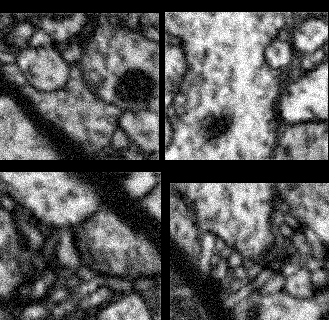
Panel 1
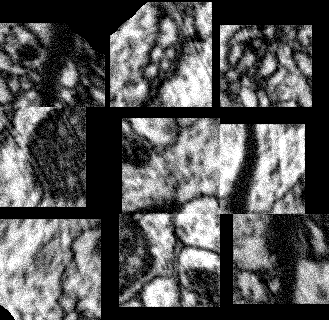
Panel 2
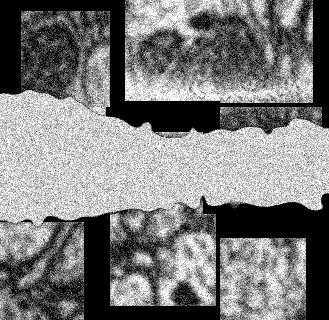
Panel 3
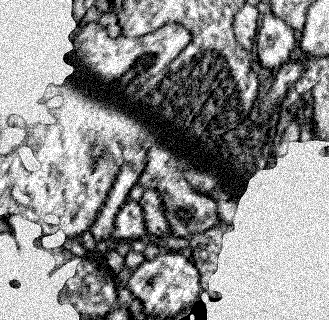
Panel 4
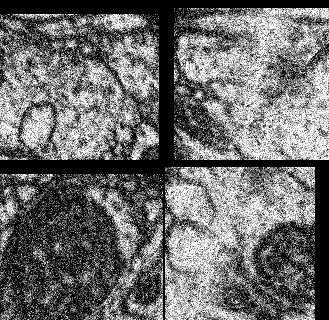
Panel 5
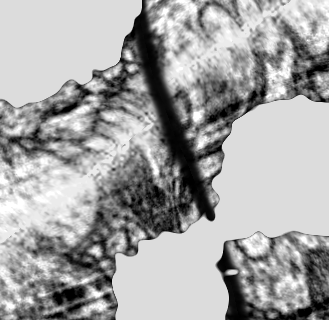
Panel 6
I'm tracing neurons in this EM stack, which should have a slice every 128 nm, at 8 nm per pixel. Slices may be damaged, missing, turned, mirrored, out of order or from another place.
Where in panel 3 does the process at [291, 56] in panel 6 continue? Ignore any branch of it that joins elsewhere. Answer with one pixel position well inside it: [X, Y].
[289, 1]

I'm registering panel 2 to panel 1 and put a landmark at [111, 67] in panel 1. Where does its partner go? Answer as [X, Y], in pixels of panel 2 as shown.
[137, 178]

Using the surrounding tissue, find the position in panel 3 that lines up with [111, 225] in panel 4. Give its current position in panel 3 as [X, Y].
[56, 260]

